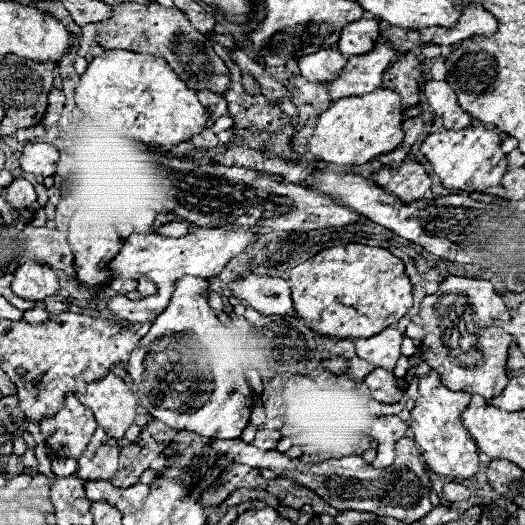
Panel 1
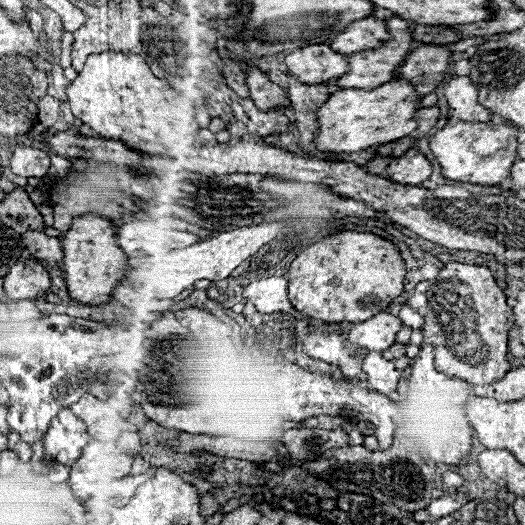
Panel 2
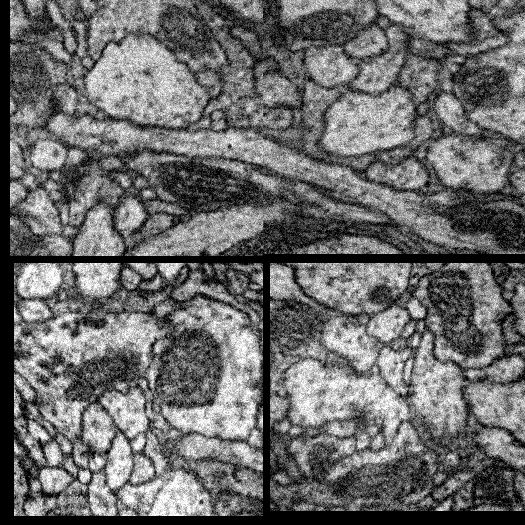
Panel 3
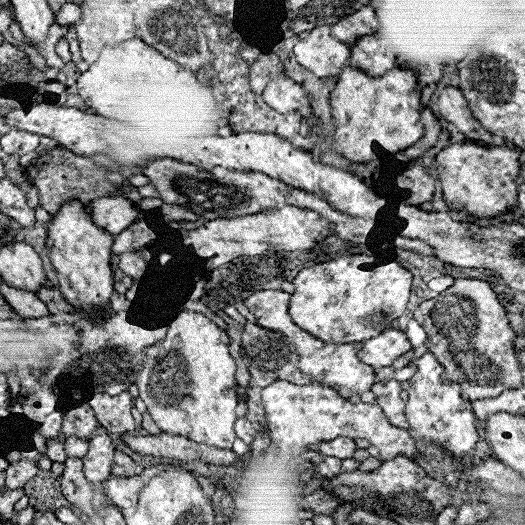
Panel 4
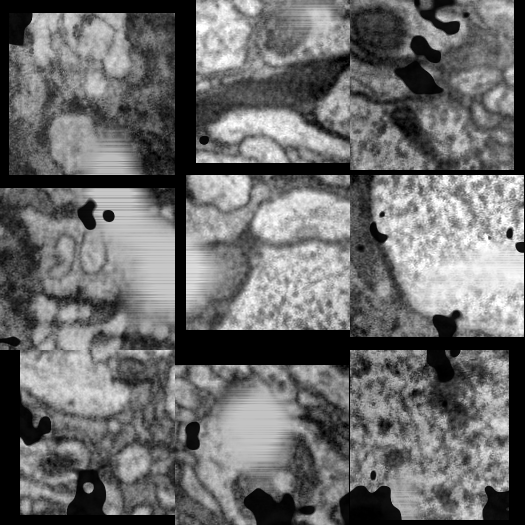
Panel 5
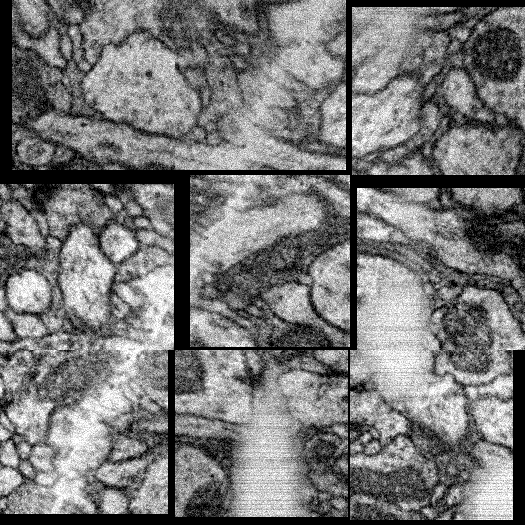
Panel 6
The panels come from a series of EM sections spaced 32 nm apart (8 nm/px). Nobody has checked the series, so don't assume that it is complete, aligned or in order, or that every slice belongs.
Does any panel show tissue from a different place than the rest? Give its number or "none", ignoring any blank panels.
5

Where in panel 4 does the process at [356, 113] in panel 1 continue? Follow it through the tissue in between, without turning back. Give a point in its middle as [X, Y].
[366, 116]

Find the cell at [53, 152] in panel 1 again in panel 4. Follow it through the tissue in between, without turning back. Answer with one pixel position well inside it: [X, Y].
[16, 141]

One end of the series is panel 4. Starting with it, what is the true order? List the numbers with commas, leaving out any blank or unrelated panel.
4, 6, 3, 2, 1

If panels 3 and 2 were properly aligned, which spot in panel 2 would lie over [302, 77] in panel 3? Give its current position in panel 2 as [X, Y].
[286, 79]

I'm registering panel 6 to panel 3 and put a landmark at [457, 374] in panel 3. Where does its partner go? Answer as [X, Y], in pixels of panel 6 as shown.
[459, 391]

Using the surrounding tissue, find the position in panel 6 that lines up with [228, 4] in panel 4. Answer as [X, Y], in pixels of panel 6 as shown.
[217, 5]

